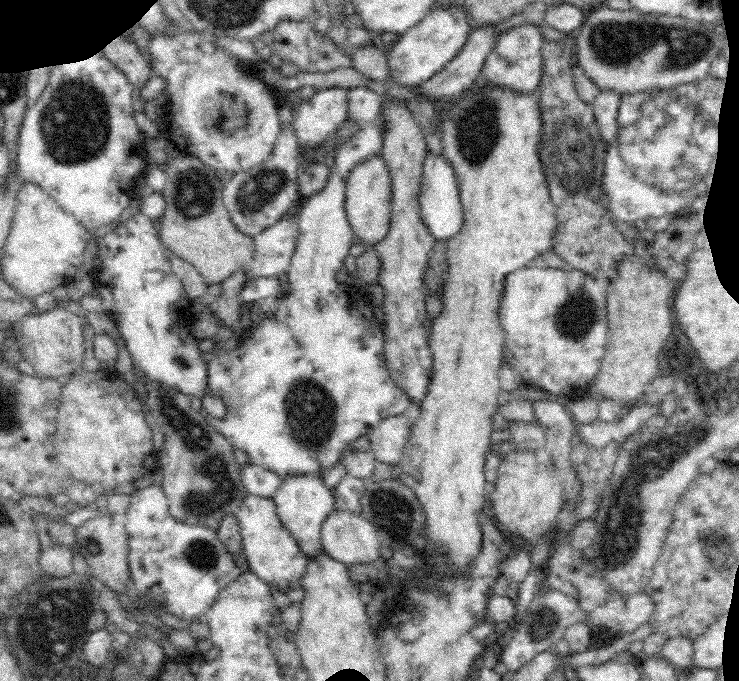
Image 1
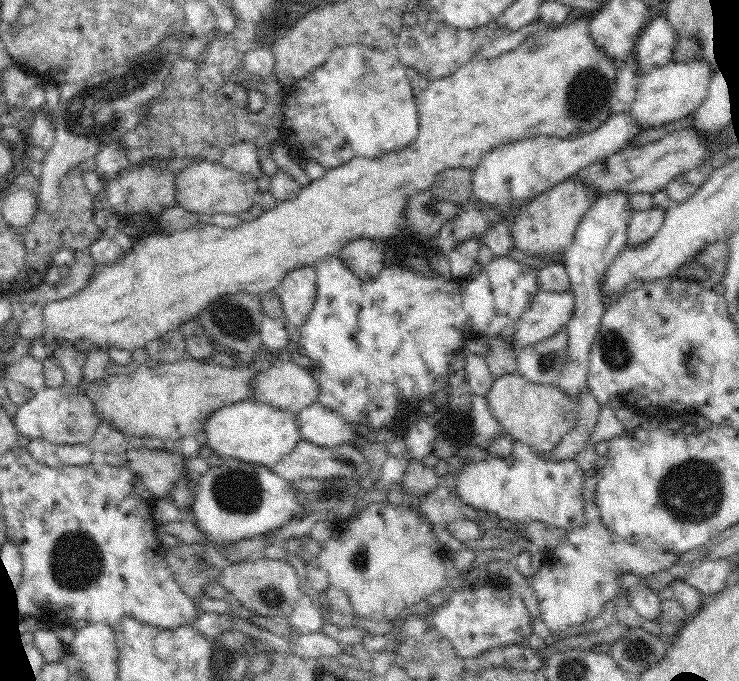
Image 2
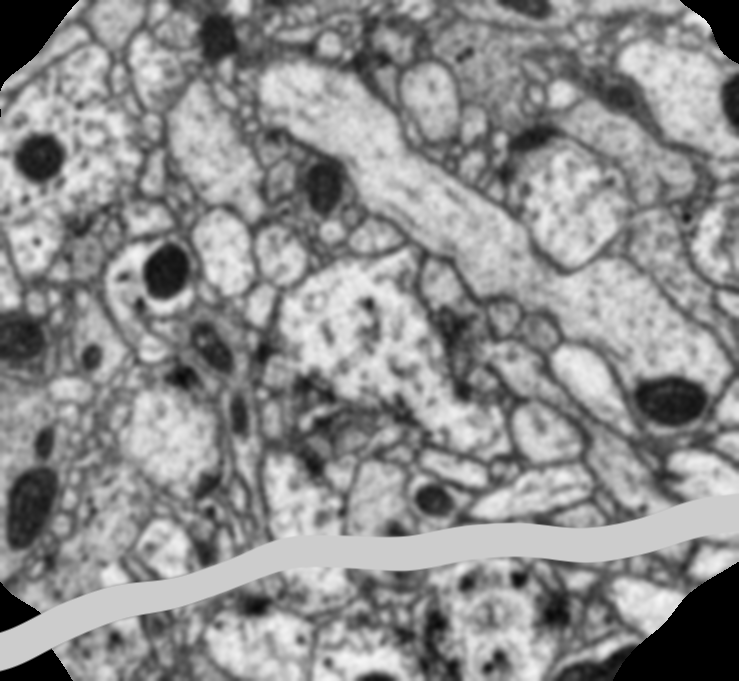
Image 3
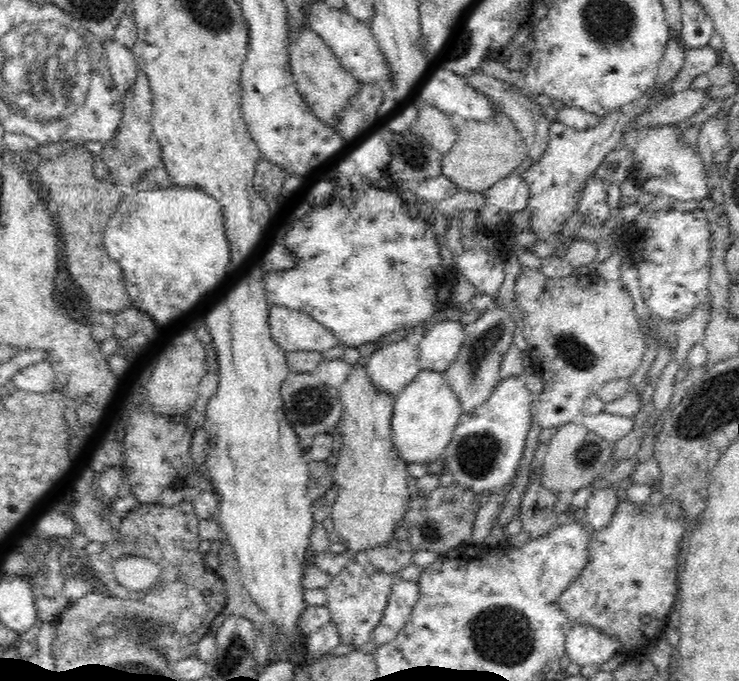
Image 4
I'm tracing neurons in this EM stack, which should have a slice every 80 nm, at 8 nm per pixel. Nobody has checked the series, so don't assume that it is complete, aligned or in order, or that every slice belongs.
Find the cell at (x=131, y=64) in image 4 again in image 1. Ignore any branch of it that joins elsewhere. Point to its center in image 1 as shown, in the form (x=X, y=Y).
(x=606, y=107)

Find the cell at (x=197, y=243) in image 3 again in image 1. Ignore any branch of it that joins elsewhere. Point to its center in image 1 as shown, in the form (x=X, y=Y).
(x=268, y=551)

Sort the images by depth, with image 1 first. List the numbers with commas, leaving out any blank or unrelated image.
1, 3, 2, 4

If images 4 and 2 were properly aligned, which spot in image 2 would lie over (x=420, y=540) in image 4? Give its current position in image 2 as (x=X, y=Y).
(x=141, y=457)

